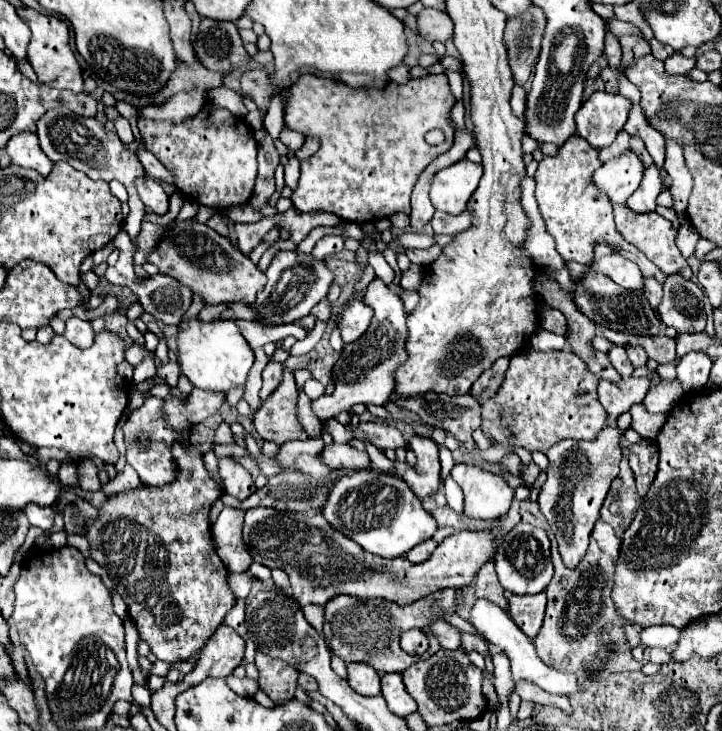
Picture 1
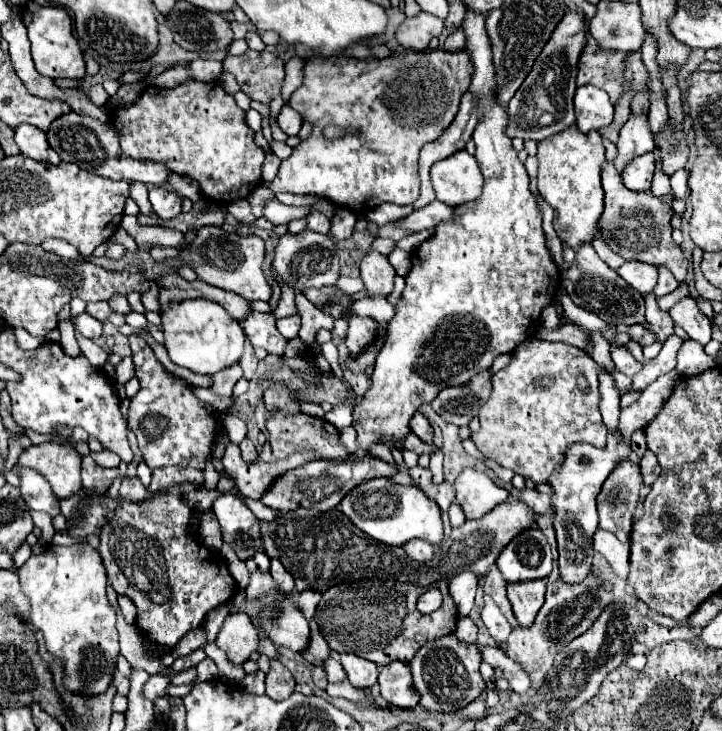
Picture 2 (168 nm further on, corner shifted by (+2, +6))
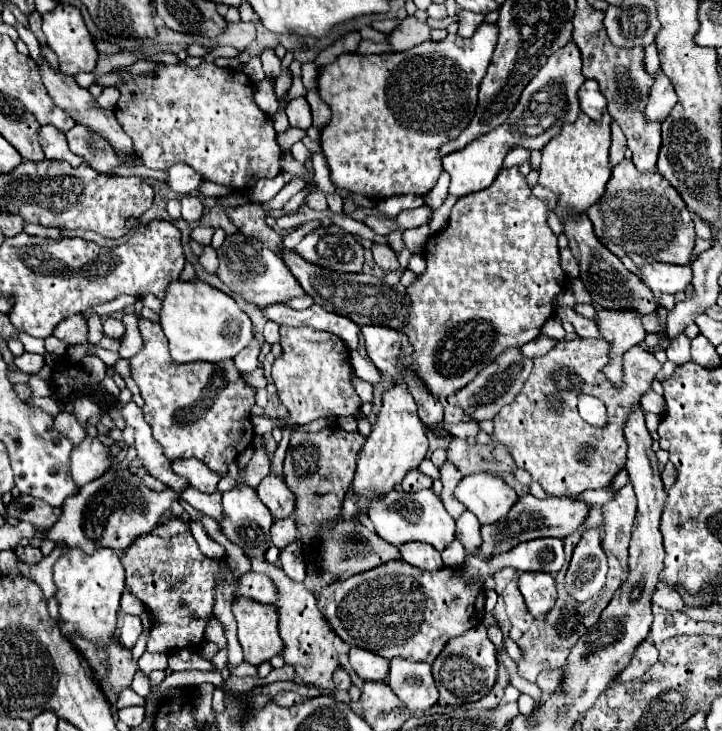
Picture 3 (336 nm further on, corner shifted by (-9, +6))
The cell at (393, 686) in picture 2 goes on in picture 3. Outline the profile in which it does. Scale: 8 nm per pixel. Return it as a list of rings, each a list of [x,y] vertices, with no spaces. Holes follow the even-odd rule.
[[[404,658],[390,660],[388,686],[410,710],[428,710],[438,700],[438,690],[424,662],[410,662]]]

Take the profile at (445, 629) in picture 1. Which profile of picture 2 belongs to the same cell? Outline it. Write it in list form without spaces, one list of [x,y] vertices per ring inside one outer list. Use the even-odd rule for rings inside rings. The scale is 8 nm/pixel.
[[[463,616],[457,620],[457,628],[455,628],[455,636],[463,642],[475,642],[477,640],[477,626],[469,616]]]

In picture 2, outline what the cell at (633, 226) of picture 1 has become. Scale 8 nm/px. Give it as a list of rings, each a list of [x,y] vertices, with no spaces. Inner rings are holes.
[[[607,160],[603,164],[603,190],[605,190],[605,198],[603,198],[603,214],[601,214],[601,222],[597,226],[601,226],[601,238],[605,244],[615,244],[617,246],[617,254],[623,260],[639,260],[639,262],[647,262],[653,266],[665,266],[673,272],[673,276],[677,280],[683,280],[687,274],[687,258],[681,252],[679,244],[675,244],[675,240],[671,238],[671,208],[667,204],[663,204],[661,198],[653,196],[651,192],[645,194],[633,194],[633,190],[629,190],[623,180],[621,174],[617,174],[617,170],[613,170],[613,164]]]

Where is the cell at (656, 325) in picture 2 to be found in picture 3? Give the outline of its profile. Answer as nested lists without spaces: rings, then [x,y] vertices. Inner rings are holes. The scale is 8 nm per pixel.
[[[682,332],[676,338],[670,338],[670,346],[666,348],[668,360],[678,362],[678,364],[686,364],[690,362],[690,338]]]

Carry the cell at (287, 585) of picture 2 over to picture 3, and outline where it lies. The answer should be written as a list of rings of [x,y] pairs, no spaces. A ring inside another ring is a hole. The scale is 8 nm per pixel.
[[[292,542],[284,550],[280,550],[280,566],[292,580],[304,582],[306,562],[304,562],[304,550],[298,542]]]

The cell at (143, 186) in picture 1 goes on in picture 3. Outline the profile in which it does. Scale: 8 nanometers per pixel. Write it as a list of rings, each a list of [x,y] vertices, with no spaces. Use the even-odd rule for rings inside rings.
[[[194,194],[182,196],[182,198],[180,198],[180,204],[182,204],[182,218],[184,218],[186,222],[200,220],[204,206],[202,206],[202,202],[200,202]]]

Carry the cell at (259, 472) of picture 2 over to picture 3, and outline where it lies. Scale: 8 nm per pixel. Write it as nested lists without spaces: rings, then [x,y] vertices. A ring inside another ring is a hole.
[[[268,474],[256,488],[256,494],[268,506],[268,510],[274,514],[274,518],[288,516],[296,506],[294,492],[288,488],[284,478],[280,478],[276,474]]]

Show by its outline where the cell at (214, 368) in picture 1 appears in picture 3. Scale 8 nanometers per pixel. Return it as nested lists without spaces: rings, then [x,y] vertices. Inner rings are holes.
[[[176,280],[168,284],[162,300],[160,324],[170,342],[172,360],[186,362],[226,362],[234,358],[252,340],[252,322],[238,308],[238,304],[224,292],[212,288],[206,282]]]

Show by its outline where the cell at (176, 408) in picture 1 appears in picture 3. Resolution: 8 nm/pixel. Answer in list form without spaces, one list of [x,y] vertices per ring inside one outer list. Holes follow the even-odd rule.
[[[252,340],[240,354],[236,354],[234,358],[234,366],[240,374],[248,374],[252,370],[256,370],[258,366],[258,354],[260,354],[260,344],[256,340]]]

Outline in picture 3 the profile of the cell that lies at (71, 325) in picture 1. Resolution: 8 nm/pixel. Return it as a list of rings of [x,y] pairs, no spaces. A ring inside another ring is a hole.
[[[108,318],[102,326],[104,326],[104,336],[108,336],[108,338],[118,338],[120,340],[122,334],[124,334],[124,324],[116,318]]]

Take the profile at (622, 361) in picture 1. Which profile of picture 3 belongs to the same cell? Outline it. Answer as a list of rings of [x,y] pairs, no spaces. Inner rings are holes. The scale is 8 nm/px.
[[[604,338],[560,340],[548,354],[536,356],[532,362],[532,374],[520,394],[494,416],[492,438],[496,438],[510,452],[516,466],[530,472],[532,480],[540,482],[550,496],[572,496],[590,488],[608,486],[616,472],[624,468],[624,418],[630,406],[638,404],[640,396],[650,388],[662,364],[642,346],[634,346],[634,350],[624,354],[624,384],[616,390],[602,374],[608,362],[608,342]],[[580,394],[592,394],[604,402],[608,412],[606,426],[592,426],[578,416],[576,402]]]

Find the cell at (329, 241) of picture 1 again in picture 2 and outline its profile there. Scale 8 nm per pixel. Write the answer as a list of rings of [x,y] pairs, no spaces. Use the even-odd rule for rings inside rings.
[[[343,206],[337,208],[337,212],[335,212],[333,220],[331,220],[331,232],[329,232],[329,236],[335,238],[335,240],[349,238],[353,234],[355,222],[357,222],[357,218],[355,218],[355,214],[351,210],[345,210]]]

